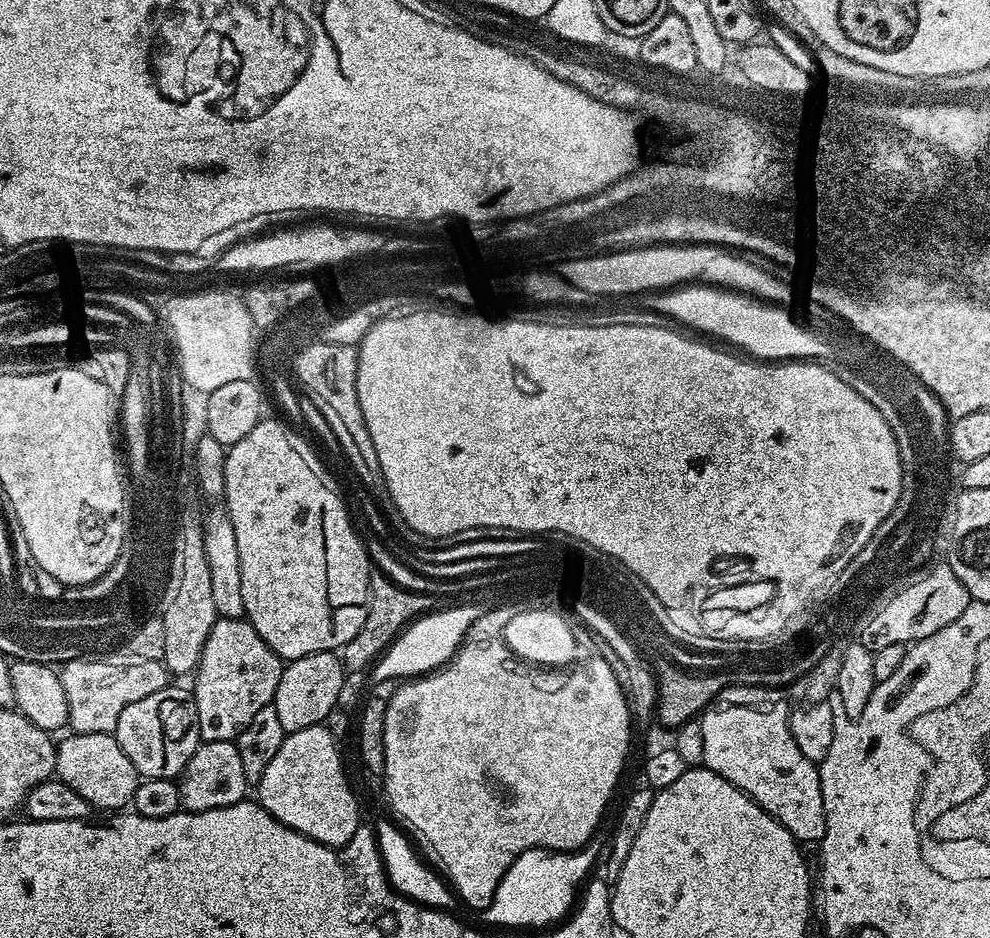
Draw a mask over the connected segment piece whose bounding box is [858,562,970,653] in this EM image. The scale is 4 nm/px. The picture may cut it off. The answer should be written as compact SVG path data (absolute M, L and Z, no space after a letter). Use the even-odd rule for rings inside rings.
M941 562L937 568L931 568L927 569L929 572L925 576L918 577L901 592L892 592L868 623L863 625L864 633L858 636L858 640L866 646L866 650L876 653L891 643L911 645L930 634L935 634L937 630L942 630L942 626L950 626L950 622L954 622L954 618L958 618L958 614L966 610L970 597L958 574L954 574L951 564Z

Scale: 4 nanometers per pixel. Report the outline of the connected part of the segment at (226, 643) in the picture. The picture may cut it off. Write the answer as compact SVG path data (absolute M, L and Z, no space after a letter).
M217 619L205 640L200 663L194 671L194 695L198 706L200 739L235 741L240 732L267 704L276 699L284 664L247 619Z

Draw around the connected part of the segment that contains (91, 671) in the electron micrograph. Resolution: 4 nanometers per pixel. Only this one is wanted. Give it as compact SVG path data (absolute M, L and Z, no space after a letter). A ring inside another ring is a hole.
M76 659L76 684L72 692L66 692L68 716L74 716L73 733L98 734L115 733L118 717L126 706L138 702L150 694L158 694L158 690L169 687L170 673L167 666L159 660L142 660L142 666L134 666L131 662L111 664L108 660ZM158 666L158 670L154 670ZM160 672L160 674L158 674ZM156 682L160 684L154 684Z

